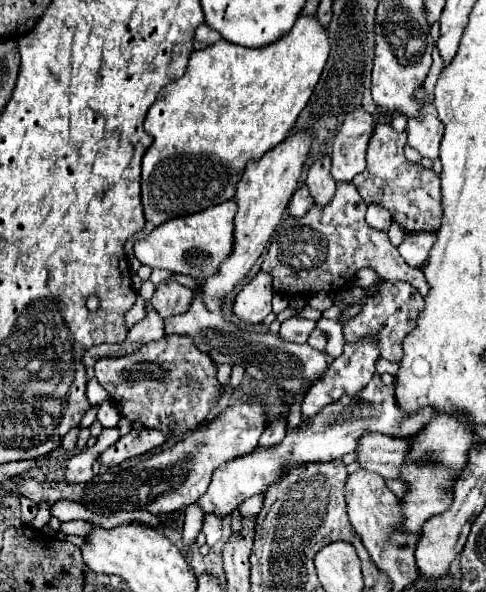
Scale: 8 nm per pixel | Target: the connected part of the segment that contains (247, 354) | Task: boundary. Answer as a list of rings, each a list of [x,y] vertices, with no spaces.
[[[308,132],[292,134],[276,148],[266,152],[264,158],[250,162],[246,166],[242,180],[236,184],[236,194],[234,194],[238,212],[234,216],[234,242],[232,242],[234,246],[230,256],[220,264],[216,274],[198,282],[188,312],[164,320],[166,324],[164,336],[170,334],[190,336],[196,348],[208,354],[216,366],[244,364],[248,376],[262,382],[272,382],[282,390],[292,392],[292,396],[296,396],[296,392],[300,392],[300,388],[304,388],[308,380],[316,380],[316,376],[322,376],[328,370],[330,366],[328,354],[322,350],[314,350],[308,344],[292,344],[280,340],[280,336],[272,332],[250,332],[238,324],[232,324],[224,318],[222,304],[224,304],[224,296],[234,292],[234,288],[250,274],[252,266],[262,256],[294,190],[298,188],[300,172],[306,162],[306,154],[310,150],[310,142],[312,136],[308,136]]]

